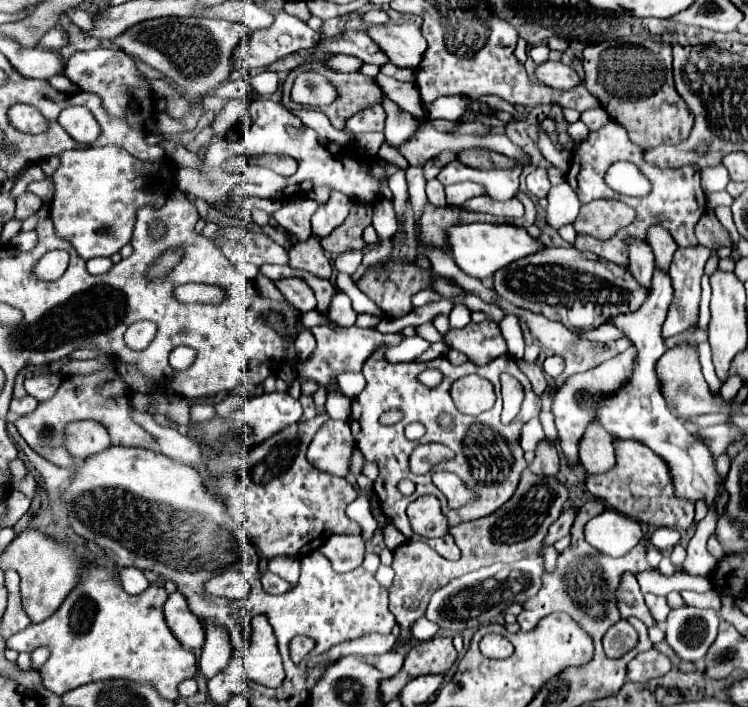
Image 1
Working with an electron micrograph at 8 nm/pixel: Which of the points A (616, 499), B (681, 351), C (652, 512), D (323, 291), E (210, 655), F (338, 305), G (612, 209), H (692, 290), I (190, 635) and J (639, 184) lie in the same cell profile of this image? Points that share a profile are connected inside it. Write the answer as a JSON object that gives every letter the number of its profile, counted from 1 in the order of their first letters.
{"A":1,"B":2,"C":1,"D":3,"E":4,"F":5,"G":6,"H":7,"I":8,"J":9}

